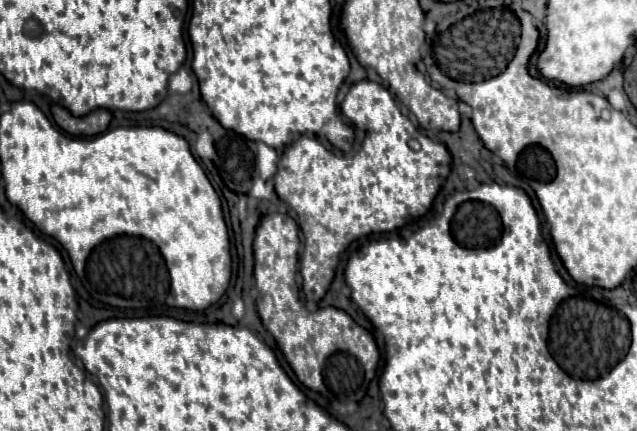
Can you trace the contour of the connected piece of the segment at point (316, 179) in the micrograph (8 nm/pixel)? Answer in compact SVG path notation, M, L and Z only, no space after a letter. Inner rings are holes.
M360 80L354 84L344 102L340 104L344 116L358 128L364 130L366 138L362 142L362 148L354 156L340 156L332 154L316 137L301 135L294 144L290 144L288 152L278 162L278 172L274 174L274 188L280 200L284 200L298 216L298 224L304 234L304 252L300 258L300 272L302 272L302 290L306 294L306 300L318 302L332 278L334 268L340 260L340 254L360 236L368 236L372 232L392 232L398 230L412 220L416 220L420 214L424 216L432 202L448 178L452 170L452 158L442 142L434 142L428 136L422 136L416 128L416 124L404 116L394 100L394 96L378 82L372 80ZM416 140L422 144L420 150L414 150L410 142Z

